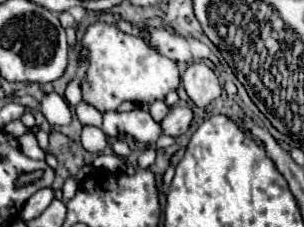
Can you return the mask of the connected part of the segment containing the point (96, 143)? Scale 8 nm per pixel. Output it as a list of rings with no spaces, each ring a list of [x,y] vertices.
[[[84,127],[82,131],[82,147],[88,151],[88,153],[100,153],[108,147],[106,143],[106,135],[102,133],[102,129],[98,127]]]

